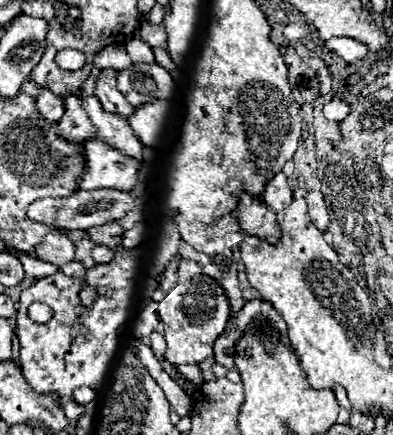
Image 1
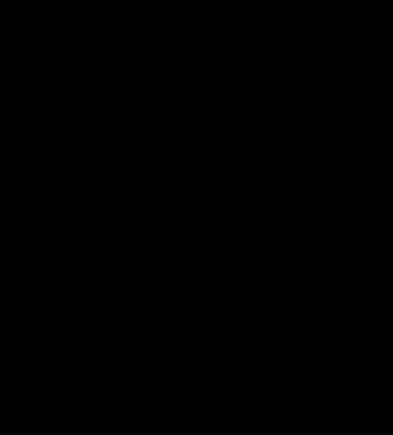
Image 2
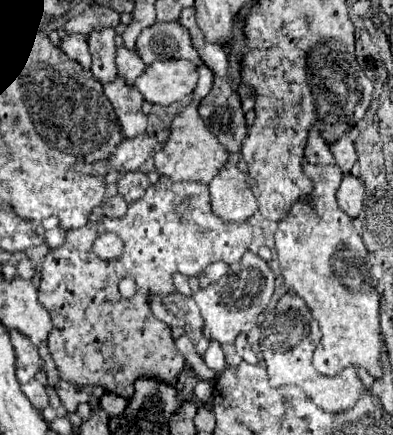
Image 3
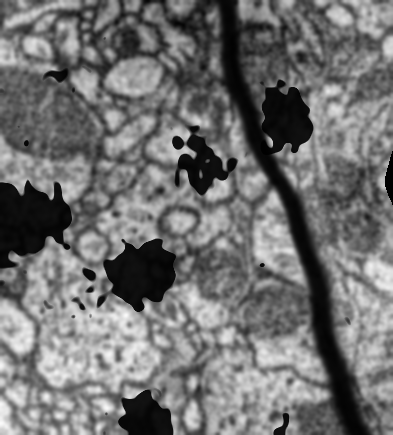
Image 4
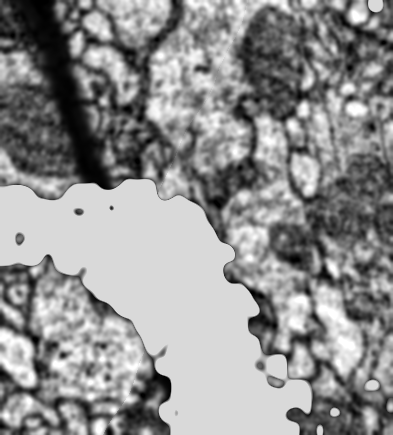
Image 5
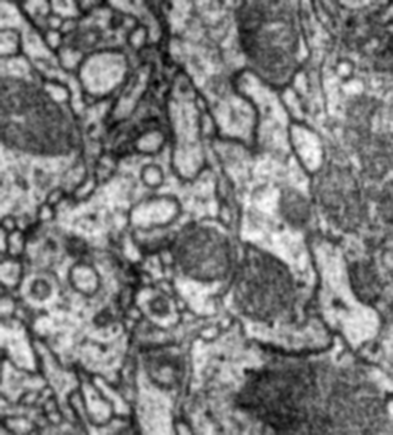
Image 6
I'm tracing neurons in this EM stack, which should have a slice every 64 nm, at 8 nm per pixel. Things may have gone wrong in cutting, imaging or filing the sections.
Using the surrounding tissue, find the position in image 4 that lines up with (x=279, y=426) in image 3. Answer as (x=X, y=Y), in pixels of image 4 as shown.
(x=275, y=411)

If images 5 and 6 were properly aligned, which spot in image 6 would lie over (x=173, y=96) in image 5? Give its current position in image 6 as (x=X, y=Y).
(x=194, y=43)

